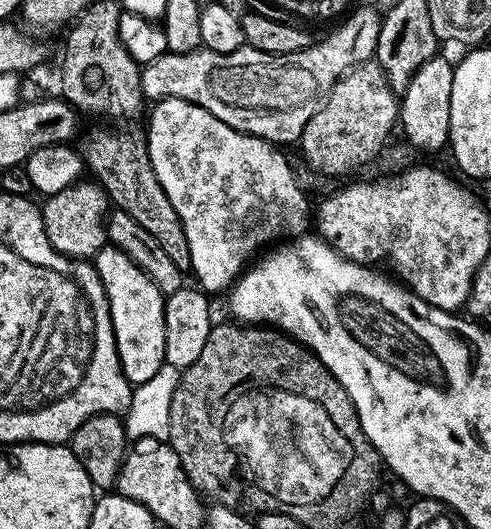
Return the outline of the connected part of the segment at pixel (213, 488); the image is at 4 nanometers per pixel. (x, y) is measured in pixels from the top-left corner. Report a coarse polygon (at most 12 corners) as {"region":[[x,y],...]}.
{"region":[[218,322],[181,371],[167,440],[191,485],[240,508],[227,409],[258,385],[311,397],[362,435],[315,352]]}

